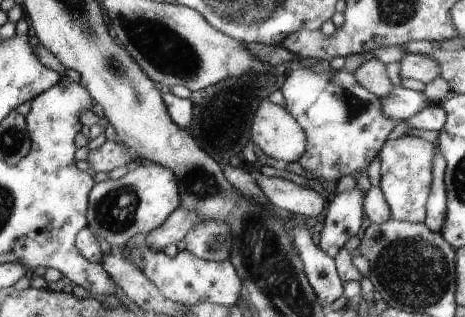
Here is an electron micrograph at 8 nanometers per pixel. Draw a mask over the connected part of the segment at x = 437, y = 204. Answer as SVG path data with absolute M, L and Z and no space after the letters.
M435 148L434 168L432 169L434 179L431 184L431 194L427 200L427 218L424 222L434 232L440 231L446 218L447 192L445 189L446 159L442 151Z

